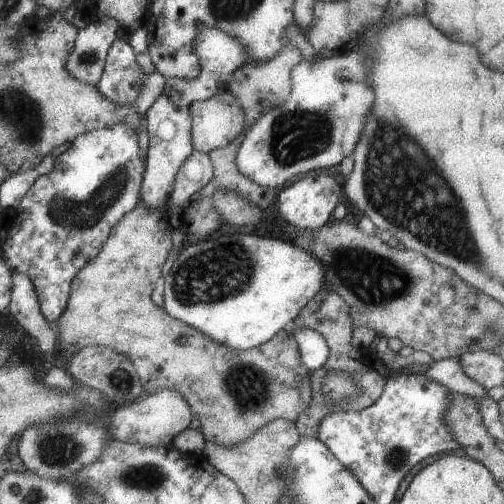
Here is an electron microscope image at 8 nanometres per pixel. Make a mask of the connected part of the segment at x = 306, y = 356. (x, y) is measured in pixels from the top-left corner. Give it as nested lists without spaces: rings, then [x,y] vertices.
[[[297,328],[292,338],[298,343],[303,366],[310,373],[319,369],[327,360],[329,352],[326,340],[309,328]]]

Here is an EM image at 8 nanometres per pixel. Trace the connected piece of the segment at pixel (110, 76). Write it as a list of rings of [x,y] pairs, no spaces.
[[[113,40],[107,50],[97,90],[117,104],[135,105],[144,73],[135,62],[131,46],[124,40]]]

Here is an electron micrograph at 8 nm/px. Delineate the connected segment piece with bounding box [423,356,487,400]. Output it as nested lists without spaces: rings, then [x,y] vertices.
[[[449,356],[449,358],[439,361],[429,360],[423,376],[427,380],[433,380],[433,382],[445,386],[450,393],[463,394],[463,396],[469,396],[474,400],[487,398],[487,390],[463,373],[457,356]]]

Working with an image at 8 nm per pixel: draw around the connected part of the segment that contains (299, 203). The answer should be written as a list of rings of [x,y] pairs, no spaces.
[[[311,172],[301,180],[289,184],[287,188],[281,189],[274,206],[278,211],[277,214],[287,224],[296,228],[316,230],[329,220],[329,216],[332,216],[335,206],[339,204],[339,196],[341,196],[341,186],[331,176]]]

